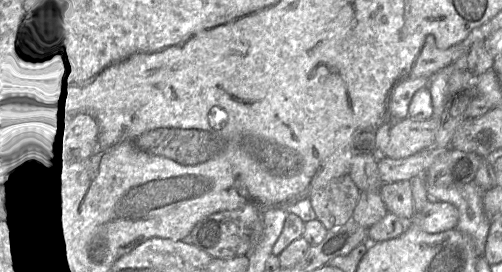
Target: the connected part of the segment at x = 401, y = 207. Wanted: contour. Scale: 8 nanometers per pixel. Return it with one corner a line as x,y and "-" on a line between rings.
410,180
385,183
380,188
380,195
388,212
408,220
414,215

